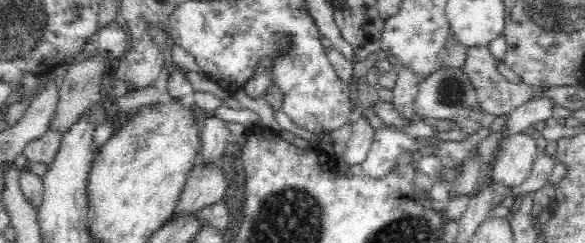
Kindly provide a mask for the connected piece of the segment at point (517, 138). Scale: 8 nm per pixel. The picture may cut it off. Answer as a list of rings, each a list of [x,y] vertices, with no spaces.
[[[523,132],[510,136],[498,152],[492,181],[507,188],[519,186],[530,176],[536,155],[536,139]]]

